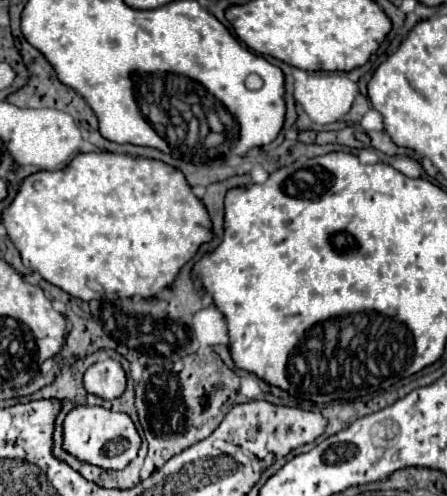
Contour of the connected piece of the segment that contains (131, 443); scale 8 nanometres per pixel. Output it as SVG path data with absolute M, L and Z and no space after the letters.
M78 406L64 420L64 450L82 462L90 462L106 470L122 470L132 458L136 458L138 448L140 434L125 413L112 412L100 406Z

